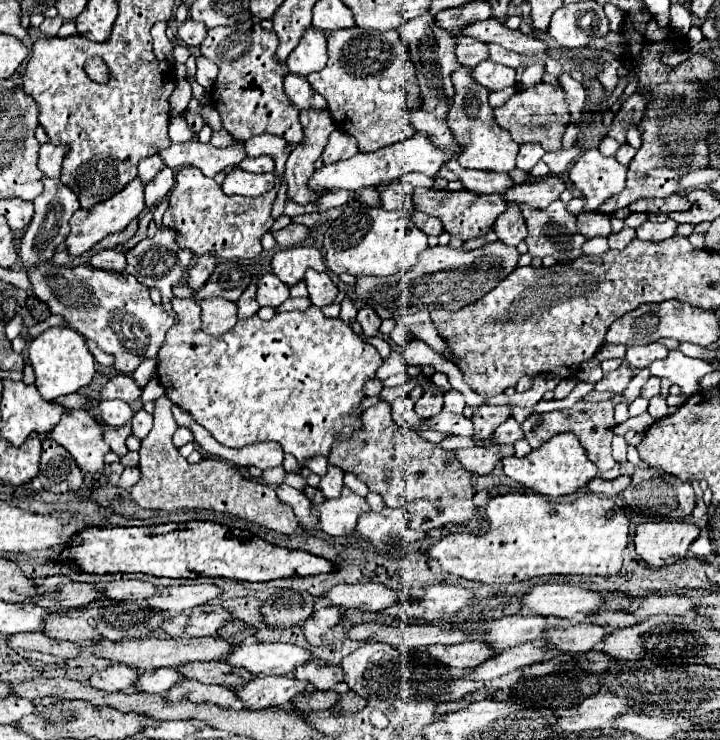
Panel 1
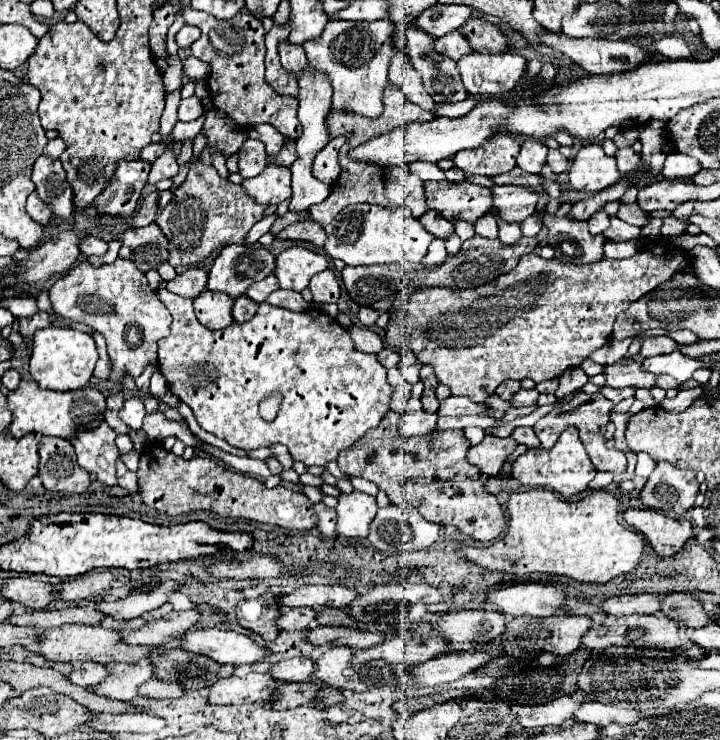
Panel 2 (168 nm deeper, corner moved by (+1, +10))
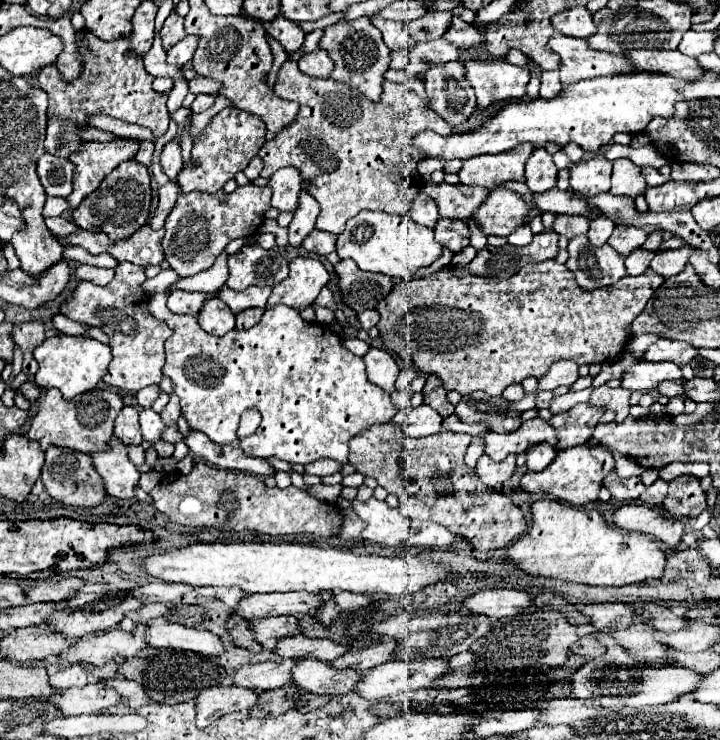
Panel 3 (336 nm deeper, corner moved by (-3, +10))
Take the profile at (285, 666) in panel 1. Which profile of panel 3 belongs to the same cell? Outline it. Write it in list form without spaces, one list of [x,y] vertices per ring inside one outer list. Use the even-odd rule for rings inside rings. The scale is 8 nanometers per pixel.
[[[150,622],[148,624],[148,644],[156,648],[172,648],[172,650],[190,650],[204,656],[220,656],[224,654],[224,642],[220,636],[188,628],[182,624],[162,624]]]

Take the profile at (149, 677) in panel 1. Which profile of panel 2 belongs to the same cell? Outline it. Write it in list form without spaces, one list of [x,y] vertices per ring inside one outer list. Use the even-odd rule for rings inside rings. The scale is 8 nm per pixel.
[[[138,662],[138,664],[116,664],[108,668],[108,676],[104,682],[96,684],[92,688],[94,694],[106,696],[110,700],[122,700],[128,702],[136,696],[136,690],[140,684],[152,678],[152,666],[148,662]]]

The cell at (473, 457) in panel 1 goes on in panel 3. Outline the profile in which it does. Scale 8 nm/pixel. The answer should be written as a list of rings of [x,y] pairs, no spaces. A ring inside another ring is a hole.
[[[482,454],[478,458],[478,464],[476,464],[476,474],[480,476],[480,480],[486,486],[496,488],[496,486],[500,486],[504,480],[508,480],[512,476],[514,468],[516,468],[516,454],[510,454],[502,462],[494,462],[488,454]]]

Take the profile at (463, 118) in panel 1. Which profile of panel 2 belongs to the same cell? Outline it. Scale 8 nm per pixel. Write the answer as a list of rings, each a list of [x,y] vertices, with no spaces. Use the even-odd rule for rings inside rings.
[[[498,134],[484,142],[476,150],[462,150],[454,158],[454,166],[462,172],[498,176],[506,174],[516,166],[516,156],[520,150],[520,142],[514,140],[510,134]]]

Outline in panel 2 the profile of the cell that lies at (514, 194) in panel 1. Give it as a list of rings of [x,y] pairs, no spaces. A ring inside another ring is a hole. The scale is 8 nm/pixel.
[[[494,186],[492,196],[492,210],[510,224],[532,216],[536,212],[536,202],[540,200],[538,194],[522,186]]]

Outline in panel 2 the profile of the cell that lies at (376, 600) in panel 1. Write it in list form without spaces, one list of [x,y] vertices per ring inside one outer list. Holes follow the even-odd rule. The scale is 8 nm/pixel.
[[[336,584],[328,586],[300,586],[290,594],[284,594],[278,604],[288,606],[288,608],[320,608],[320,606],[330,606],[330,608],[344,608],[348,602],[356,598],[354,588],[344,588]]]

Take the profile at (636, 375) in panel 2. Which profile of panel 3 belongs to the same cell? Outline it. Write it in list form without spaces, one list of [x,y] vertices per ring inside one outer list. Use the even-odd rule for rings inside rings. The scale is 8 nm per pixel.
[[[668,380],[668,382],[660,382],[658,384],[658,388],[656,388],[662,396],[668,396],[668,398],[672,398],[672,396],[686,396],[686,392],[684,392],[684,388],[682,388],[682,380]]]

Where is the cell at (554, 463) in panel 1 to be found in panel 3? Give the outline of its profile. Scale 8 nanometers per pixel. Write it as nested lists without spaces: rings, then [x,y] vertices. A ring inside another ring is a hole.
[[[580,444],[574,448],[566,448],[556,454],[554,462],[540,472],[526,472],[520,480],[520,488],[526,492],[546,492],[558,500],[564,500],[572,506],[584,506],[588,502],[598,500],[598,490],[602,486],[602,478],[614,470],[614,458],[610,450],[602,444]]]

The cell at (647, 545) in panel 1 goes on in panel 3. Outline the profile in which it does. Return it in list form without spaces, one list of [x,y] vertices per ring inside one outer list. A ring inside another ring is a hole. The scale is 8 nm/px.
[[[624,504],[614,512],[614,524],[632,530],[650,534],[658,540],[662,540],[668,548],[676,548],[684,534],[682,520],[662,516],[658,510],[646,506],[646,504]]]

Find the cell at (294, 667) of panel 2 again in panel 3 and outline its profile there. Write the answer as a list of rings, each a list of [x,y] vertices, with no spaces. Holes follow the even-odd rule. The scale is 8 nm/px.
[[[280,658],[242,666],[234,674],[234,684],[242,688],[254,688],[260,692],[282,688],[292,682],[292,668],[296,666],[296,662],[296,658]]]

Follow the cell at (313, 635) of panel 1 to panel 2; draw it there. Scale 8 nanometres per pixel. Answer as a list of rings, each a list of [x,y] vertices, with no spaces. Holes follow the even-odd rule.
[[[284,608],[276,626],[278,630],[308,630],[314,626],[316,612],[312,608]]]

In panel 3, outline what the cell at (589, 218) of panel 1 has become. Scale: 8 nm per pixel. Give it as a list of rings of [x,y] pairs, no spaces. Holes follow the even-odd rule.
[[[602,214],[602,216],[590,220],[590,230],[588,230],[586,236],[588,236],[588,240],[590,240],[592,244],[602,246],[602,244],[608,242],[612,230],[614,230],[614,222],[612,222],[608,216]]]

